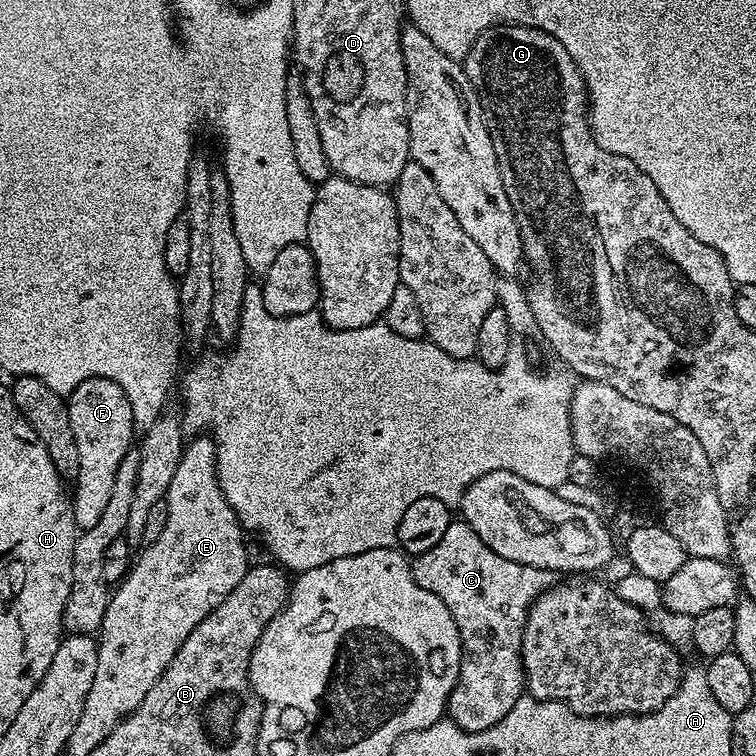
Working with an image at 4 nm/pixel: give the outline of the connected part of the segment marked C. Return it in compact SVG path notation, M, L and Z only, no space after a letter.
M454 522L446 526L446 534L436 545L430 546L420 556L411 561L412 573L422 586L430 590L442 602L454 618L460 635L460 669L452 693L448 698L447 719L467 732L481 732L506 718L521 696L525 695L523 658L520 647L523 644L523 630L526 626L528 610L537 598L554 584L554 574L545 568L526 566L494 554L478 534L468 524Z

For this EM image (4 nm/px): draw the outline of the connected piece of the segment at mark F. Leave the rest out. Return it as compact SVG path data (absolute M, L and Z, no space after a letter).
M92 378L79 383L66 398L70 430L78 451L78 474L72 482L72 513L79 531L90 529L102 518L113 492L114 478L125 454L131 451L136 433L133 407L116 382Z

